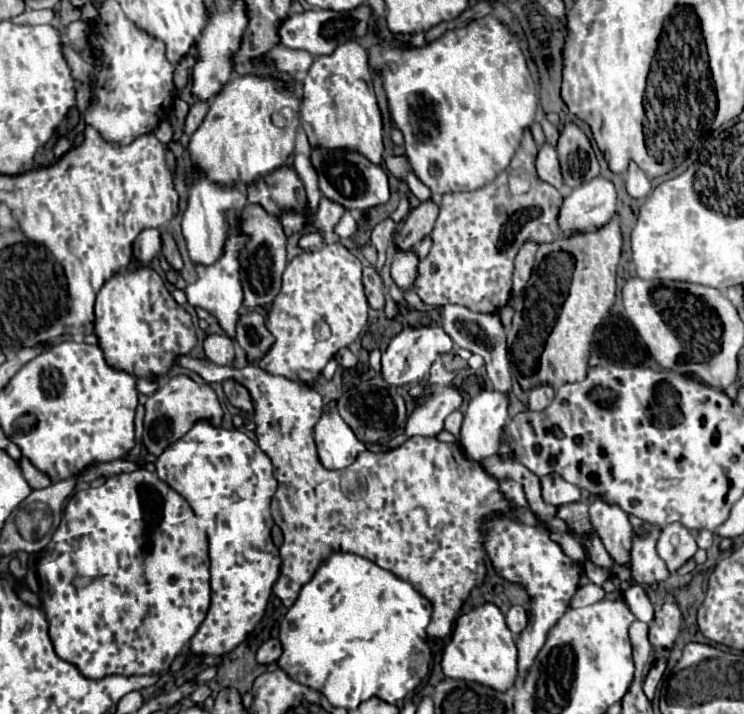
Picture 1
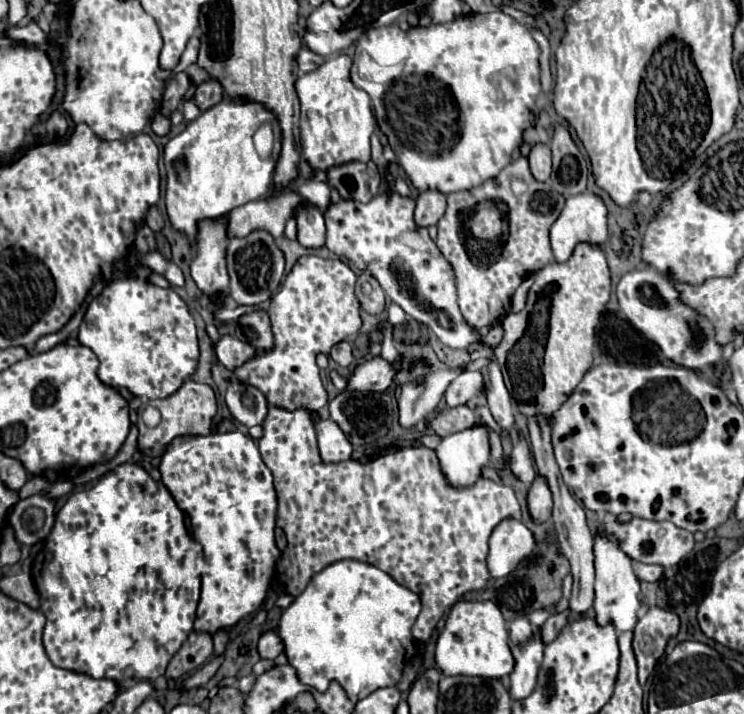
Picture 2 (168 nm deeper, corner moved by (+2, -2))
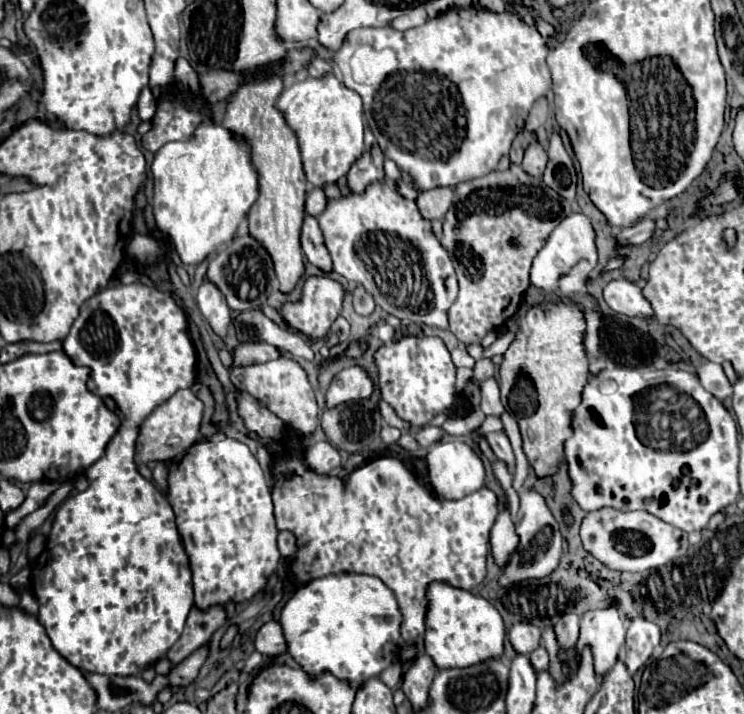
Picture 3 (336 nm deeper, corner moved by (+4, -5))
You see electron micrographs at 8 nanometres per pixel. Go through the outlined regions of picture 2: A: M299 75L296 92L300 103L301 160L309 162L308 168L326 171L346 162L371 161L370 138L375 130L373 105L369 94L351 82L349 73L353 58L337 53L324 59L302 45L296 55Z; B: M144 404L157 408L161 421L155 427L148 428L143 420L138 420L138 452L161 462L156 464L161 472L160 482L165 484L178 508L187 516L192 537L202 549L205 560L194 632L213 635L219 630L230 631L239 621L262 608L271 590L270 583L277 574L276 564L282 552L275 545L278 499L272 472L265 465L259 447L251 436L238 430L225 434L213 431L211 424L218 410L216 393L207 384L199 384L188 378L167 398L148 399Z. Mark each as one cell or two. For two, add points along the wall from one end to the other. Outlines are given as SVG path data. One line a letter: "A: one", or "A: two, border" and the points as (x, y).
A: two, border (324, 59), (313, 70), (299, 74)
B: two, border (213, 432), (178, 435), (157, 458)

